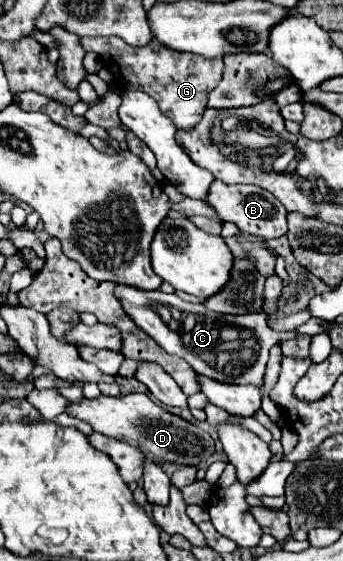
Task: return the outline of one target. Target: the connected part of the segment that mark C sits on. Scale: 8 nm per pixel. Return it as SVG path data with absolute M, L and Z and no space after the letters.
M117 285L115 295L119 297L127 315L151 335L167 353L185 359L199 375L231 385L263 385L263 375L269 359L269 349L275 343L291 339L289 333L275 333L267 325L265 313L249 315L225 315L209 311L203 305L187 303L177 295L163 291L141 291L137 287Z

